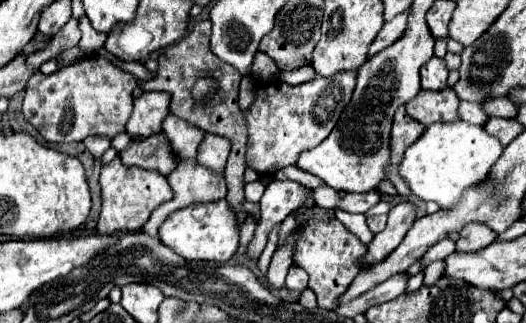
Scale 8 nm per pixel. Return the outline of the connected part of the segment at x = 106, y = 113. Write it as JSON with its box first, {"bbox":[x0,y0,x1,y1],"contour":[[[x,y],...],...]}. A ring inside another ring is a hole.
{"bbox":[23,56,135,142],"contour":[[[93,56],[49,76],[35,72],[27,82],[23,116],[47,142],[81,142],[93,134],[113,138],[125,132],[125,124],[133,110],[131,92],[135,88],[135,76],[119,70],[103,56]]]}

